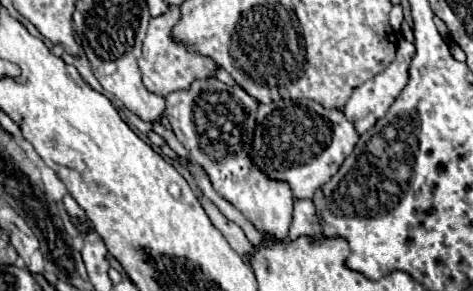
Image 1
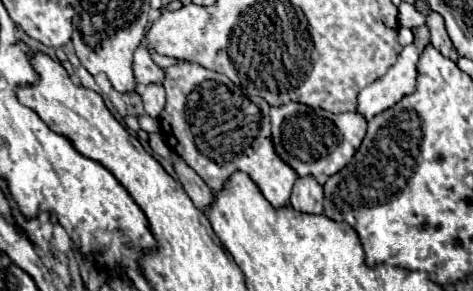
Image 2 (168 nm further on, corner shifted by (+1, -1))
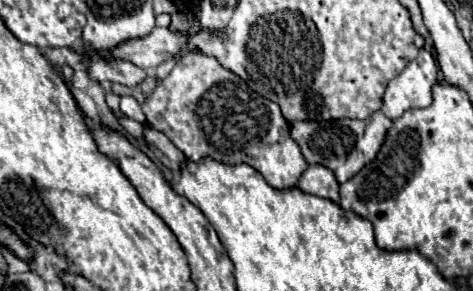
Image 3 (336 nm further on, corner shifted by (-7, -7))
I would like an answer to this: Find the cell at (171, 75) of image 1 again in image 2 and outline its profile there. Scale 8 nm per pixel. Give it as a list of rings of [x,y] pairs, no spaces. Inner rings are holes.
[[[140,46],[134,52],[134,76],[136,76],[136,82],[142,86],[164,82],[164,70],[154,64],[146,46]]]

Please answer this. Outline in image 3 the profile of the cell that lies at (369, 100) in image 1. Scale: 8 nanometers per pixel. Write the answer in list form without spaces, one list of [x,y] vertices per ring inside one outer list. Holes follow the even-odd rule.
[[[422,48],[420,54],[418,54],[418,58],[412,60],[412,62],[388,84],[386,94],[384,94],[382,112],[384,112],[388,118],[396,120],[396,118],[400,118],[400,116],[402,116],[406,110],[410,110],[410,108],[426,108],[426,106],[430,106],[430,104],[432,104],[432,86],[436,84],[436,80],[438,80],[438,64],[436,64],[436,60],[432,58],[432,54]]]

